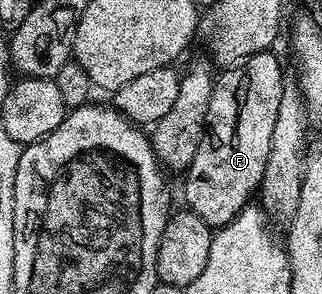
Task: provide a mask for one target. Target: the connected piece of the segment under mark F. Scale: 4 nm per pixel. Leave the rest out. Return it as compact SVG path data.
M273 50L261 51L236 67L225 68L217 76L212 101L208 105L206 135L192 165L184 173L186 179L185 206L196 213L212 229L228 225L255 198L262 186L264 165L272 145L272 129L276 126L276 113L280 109L280 93L284 86L282 67Z

